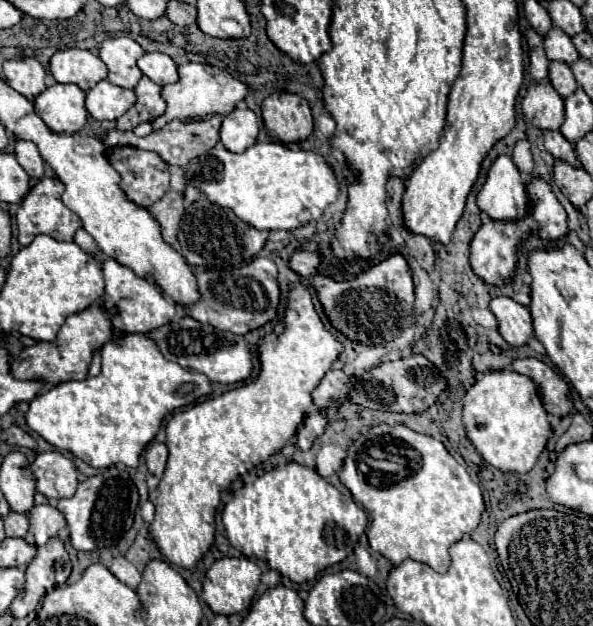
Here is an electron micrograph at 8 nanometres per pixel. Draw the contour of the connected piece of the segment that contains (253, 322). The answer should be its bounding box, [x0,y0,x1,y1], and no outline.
[183,257,277,335]

